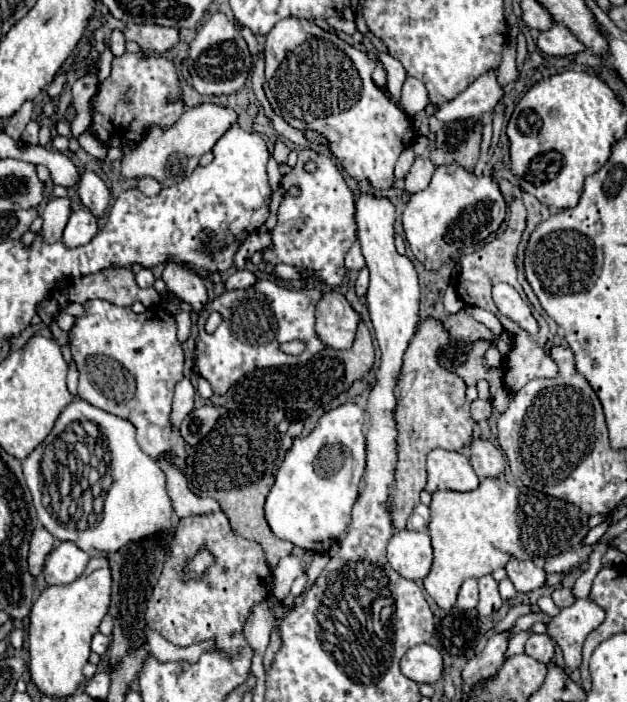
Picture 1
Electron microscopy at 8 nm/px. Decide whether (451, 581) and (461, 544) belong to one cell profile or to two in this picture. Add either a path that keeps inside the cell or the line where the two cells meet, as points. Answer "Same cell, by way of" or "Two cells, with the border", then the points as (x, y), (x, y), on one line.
Same cell, by way of (451, 563)

